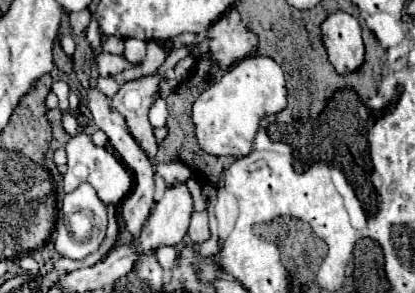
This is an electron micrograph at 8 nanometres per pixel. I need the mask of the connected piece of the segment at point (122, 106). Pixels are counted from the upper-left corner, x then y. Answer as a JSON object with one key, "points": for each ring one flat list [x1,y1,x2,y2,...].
{"points":[[182,46,179,48,173,48,167,55,165,63,153,73,153,75,145,75,141,79,135,79,135,81,127,81,125,85,121,85,121,89,111,97,111,109,115,109,117,113,121,113,127,121,127,126,131,129,133,137,138,141,141,151,145,151,149,157,155,157,157,153,157,143,155,143,155,137,153,137,153,127,147,119,147,113,149,113,149,107,153,105,153,99,157,99,157,91,159,91,159,85,161,85,161,79,165,79,165,73,169,69,173,69,183,57,187,57,190,54,190,48,188,46]]}

